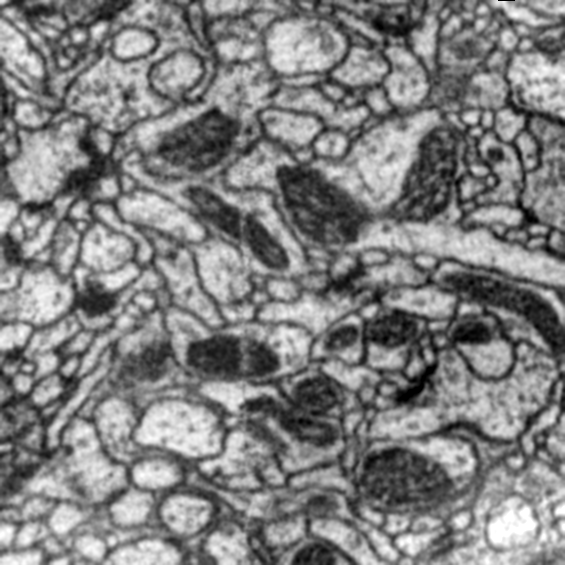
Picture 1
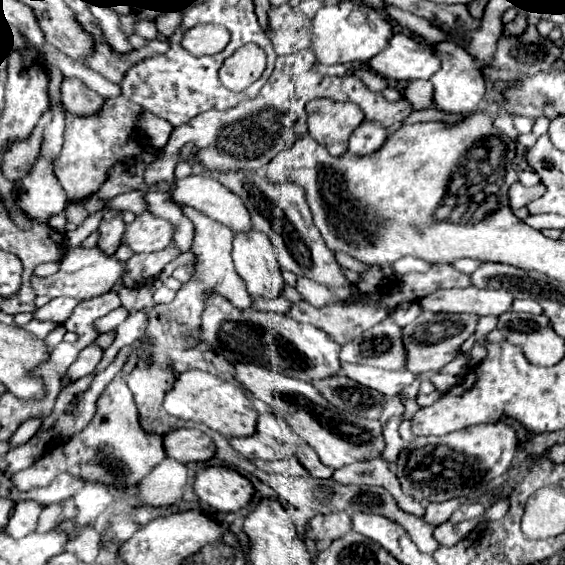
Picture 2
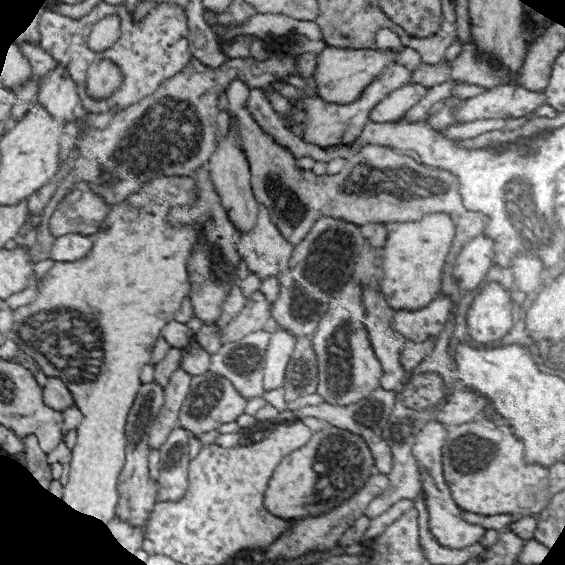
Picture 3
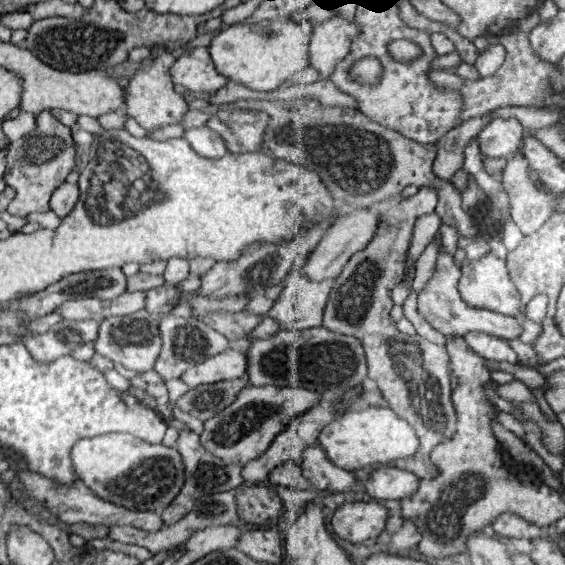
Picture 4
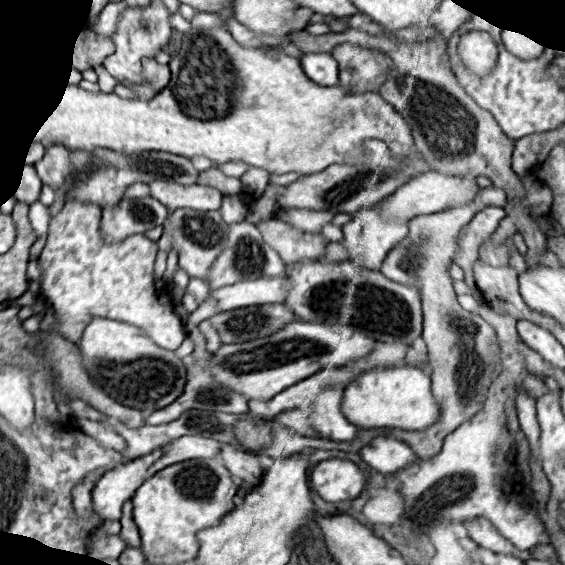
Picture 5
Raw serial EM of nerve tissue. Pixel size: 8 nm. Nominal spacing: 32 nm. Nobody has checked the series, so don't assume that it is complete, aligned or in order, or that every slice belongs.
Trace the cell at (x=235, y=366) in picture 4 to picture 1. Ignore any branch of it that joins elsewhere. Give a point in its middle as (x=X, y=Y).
(x=351, y=378)

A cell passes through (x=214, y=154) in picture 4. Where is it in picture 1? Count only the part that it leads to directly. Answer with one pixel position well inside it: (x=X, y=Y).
(x=333, y=145)

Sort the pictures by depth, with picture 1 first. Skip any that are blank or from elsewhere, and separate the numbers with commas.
1, 2, 5, 3, 4

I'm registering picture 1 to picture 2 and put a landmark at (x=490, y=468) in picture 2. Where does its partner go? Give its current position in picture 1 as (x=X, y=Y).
(x=450, y=481)

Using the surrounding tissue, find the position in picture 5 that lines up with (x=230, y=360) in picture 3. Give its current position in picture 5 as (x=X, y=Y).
(x=242, y=242)

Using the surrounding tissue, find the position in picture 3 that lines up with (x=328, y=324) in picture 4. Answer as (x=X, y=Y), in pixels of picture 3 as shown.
(x=295, y=239)

